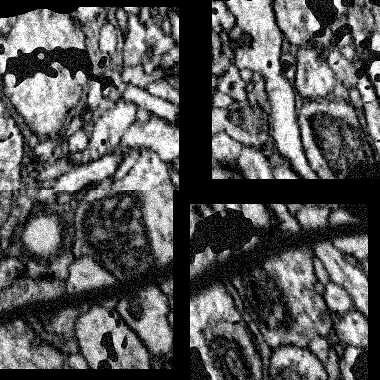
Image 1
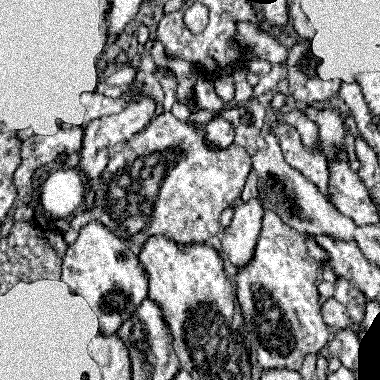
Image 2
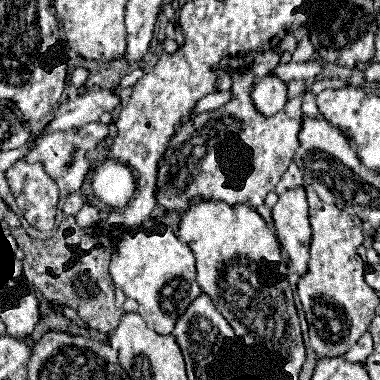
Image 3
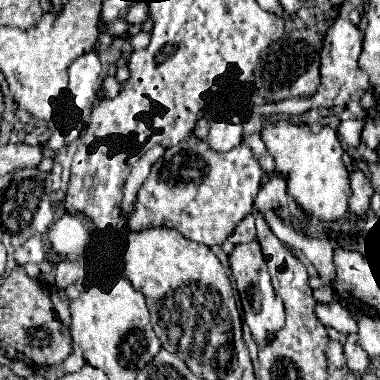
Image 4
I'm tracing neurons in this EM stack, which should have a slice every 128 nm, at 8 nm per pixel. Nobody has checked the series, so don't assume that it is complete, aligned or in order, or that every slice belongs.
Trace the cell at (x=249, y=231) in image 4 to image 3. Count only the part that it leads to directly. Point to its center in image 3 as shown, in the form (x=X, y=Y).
(x=292, y=178)

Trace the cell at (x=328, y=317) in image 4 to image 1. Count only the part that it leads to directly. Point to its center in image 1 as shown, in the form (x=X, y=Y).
(x=337, y=299)

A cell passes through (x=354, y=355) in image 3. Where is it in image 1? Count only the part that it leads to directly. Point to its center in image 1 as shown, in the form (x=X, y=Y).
(x=320, y=346)

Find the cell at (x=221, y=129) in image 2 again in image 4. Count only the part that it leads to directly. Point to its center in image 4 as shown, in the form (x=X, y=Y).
(x=225, y=133)

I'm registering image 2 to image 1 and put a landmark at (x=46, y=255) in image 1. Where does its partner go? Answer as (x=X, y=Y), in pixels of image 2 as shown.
(x=55, y=208)

